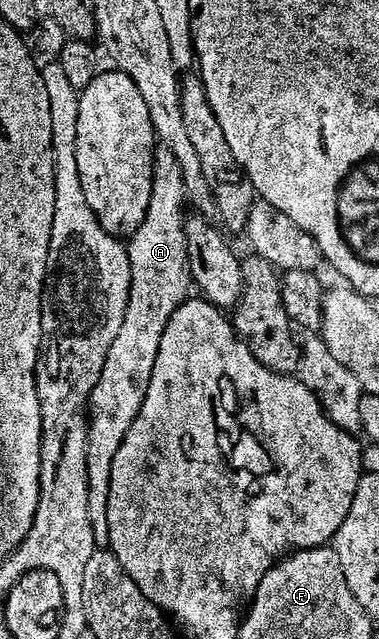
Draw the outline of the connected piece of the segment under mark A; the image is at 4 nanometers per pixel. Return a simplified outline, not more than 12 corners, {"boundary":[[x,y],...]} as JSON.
{"boundary":[[160,141],[126,243],[121,332],[91,393],[89,520],[109,543],[113,456],[192,285],[181,159]]}

